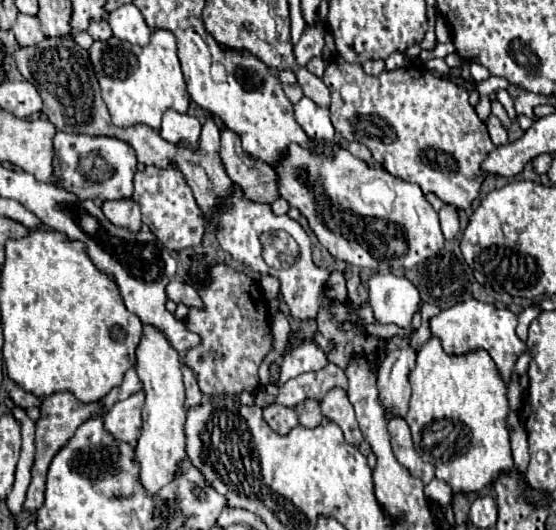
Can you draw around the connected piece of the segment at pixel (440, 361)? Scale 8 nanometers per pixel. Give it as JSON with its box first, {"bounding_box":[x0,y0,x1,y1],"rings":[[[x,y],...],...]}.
{"bounding_box":[405,336,513,494],"rings":[[[431,336],[419,348],[409,382],[413,396],[405,420],[411,428],[415,450],[435,466],[437,480],[447,482],[453,494],[479,492],[495,482],[499,474],[513,470],[507,430],[507,384],[499,378],[495,362],[483,348],[459,356],[445,354],[439,338]]]}

